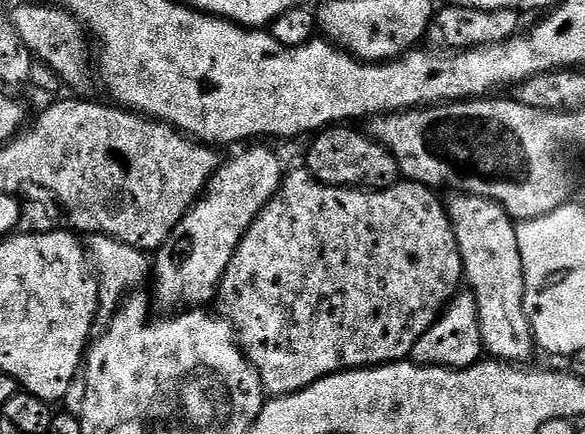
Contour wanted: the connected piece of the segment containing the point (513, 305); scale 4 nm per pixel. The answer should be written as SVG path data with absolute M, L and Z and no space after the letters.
M475 195L453 196L454 200L448 203L450 224L456 237L456 245L460 249L462 270L465 282L470 283L478 306L478 320L480 321L480 337L482 350L491 360L515 365L525 364L526 358L536 348L536 327L528 321L528 313L524 309L524 265L520 261L520 245L516 241L516 223L509 213L499 203L490 199L481 199Z

